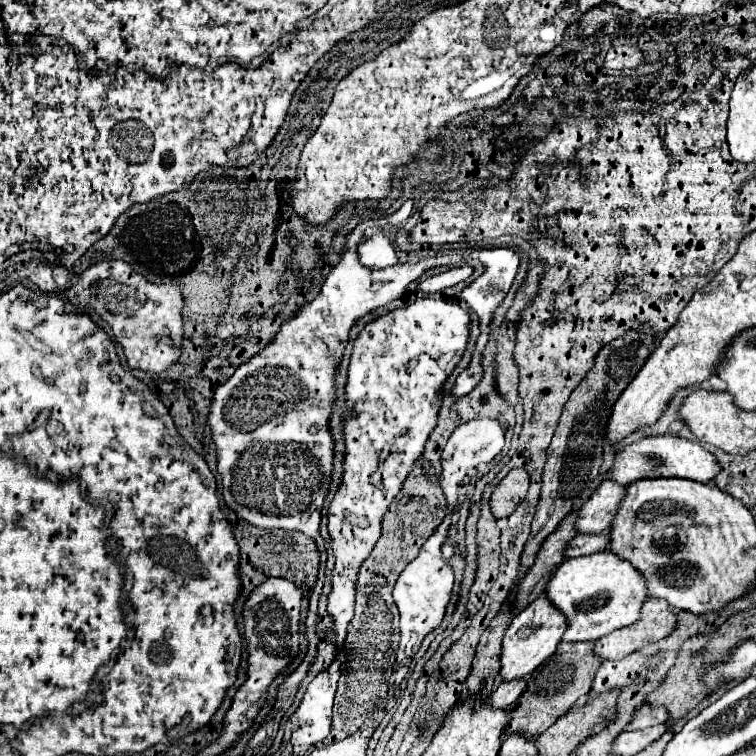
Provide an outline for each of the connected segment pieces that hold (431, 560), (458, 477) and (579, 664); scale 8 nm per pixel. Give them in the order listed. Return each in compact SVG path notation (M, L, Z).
M445 519L439 525L439 529L425 541L417 559L411 561L411 565L407 565L405 571L399 575L397 585L393 589L393 599L395 599L397 609L401 613L401 643L399 643L399 649L397 649L397 659L399 661L407 659L404 663L397 663L394 673L392 673L398 676L399 685L409 669L409 659L415 657L423 639L441 625L447 603L451 599L455 575L453 575L451 565L447 565L443 555L441 555L441 545L447 539L447 535L449 535L449 527L447 527L447 519Z
M475 419L475 421L467 421L463 425L459 425L455 429L455 433L451 435L451 439L447 441L445 449L443 449L443 457L441 457L441 465L443 465L443 477L441 477L441 485L443 491L447 495L447 499L451 501L449 507L457 505L457 489L463 481L463 477L467 475L469 469L475 469L479 463L489 463L493 461L501 449L505 445L505 433L501 429L501 425L493 419Z
M583 641L583 643L559 643L559 649L555 651L555 657L551 661L539 665L535 673L529 677L531 685L527 687L527 693L511 705L511 723L507 725L507 733L515 733L523 729L525 733L543 733L543 729L551 727L563 713L571 709L573 703L579 701L579 697L587 695L591 691L595 673L601 667L601 659L593 651L595 643L593 641Z

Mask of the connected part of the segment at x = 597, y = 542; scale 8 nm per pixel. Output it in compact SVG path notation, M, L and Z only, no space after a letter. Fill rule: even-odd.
M597 533L597 535L579 535L575 537L575 541L571 541L571 545L567 547L567 557L579 557L579 555L591 555L597 551L607 549L611 543L611 535L605 533Z

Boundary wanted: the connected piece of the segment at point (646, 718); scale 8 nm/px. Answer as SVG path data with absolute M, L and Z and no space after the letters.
M643 705L641 709L637 709L633 721L627 725L627 729L645 729L645 727L653 727L659 723L665 723L669 719L669 711L667 707L655 707L655 705Z

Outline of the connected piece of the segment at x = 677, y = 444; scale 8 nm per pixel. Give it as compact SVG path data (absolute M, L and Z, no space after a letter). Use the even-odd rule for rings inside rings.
M659 435L659 437L643 437L633 445L627 445L621 453L617 453L613 469L607 477L621 485L631 485L639 479L657 479L657 477L679 477L691 479L699 483L709 483L719 475L721 467L711 451L707 451L697 441L687 441L673 435Z

